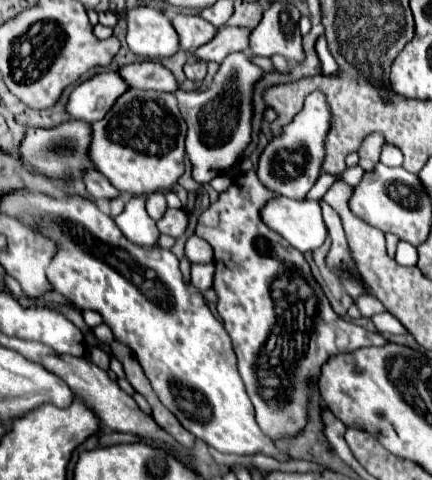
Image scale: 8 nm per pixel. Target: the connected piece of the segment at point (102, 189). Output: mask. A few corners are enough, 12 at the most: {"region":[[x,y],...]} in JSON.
{"region":[[85,172],[89,194],[95,198],[121,196],[99,172]]}

